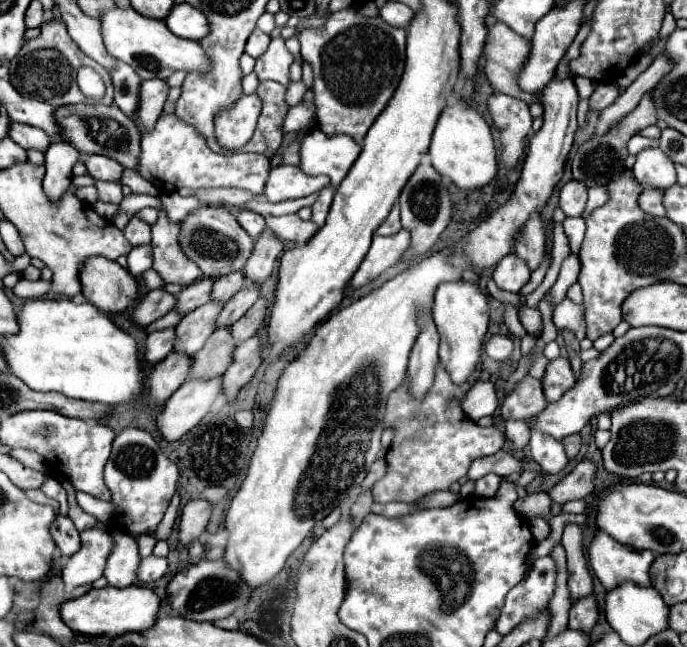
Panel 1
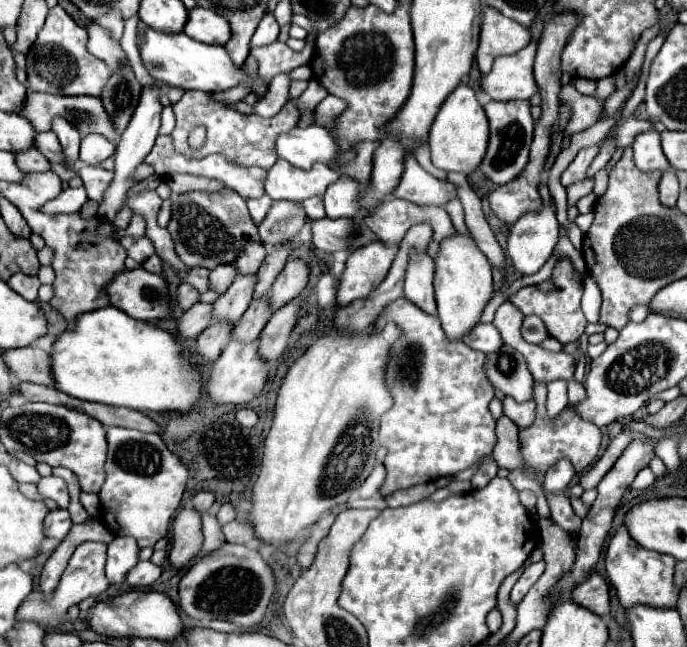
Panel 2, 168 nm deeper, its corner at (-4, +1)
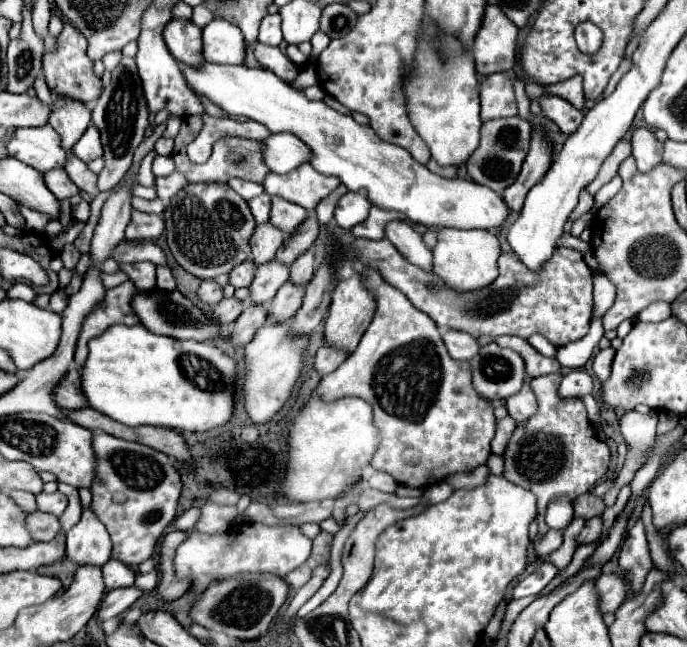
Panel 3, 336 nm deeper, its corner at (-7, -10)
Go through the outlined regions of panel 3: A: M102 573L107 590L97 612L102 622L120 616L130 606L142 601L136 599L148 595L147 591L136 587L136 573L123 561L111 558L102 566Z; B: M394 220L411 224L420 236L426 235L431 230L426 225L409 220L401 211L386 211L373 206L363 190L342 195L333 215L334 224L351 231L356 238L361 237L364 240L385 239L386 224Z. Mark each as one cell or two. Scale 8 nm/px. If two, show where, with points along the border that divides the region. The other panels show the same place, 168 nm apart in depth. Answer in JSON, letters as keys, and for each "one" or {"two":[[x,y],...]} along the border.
{"A":{"two":[[134,584],[111,588],[107,591]]},"B":{"two":[[373,206],[369,209],[363,221],[358,222],[351,230]]}}

